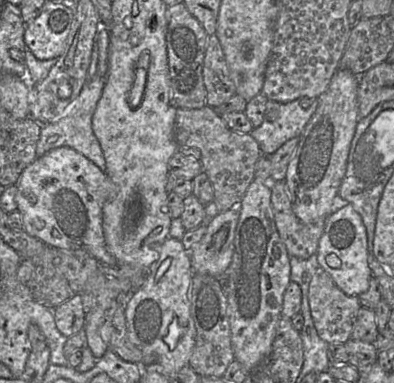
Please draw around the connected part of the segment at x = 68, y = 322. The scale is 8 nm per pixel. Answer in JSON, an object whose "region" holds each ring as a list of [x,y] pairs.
{"region":[[[76,294],[53,309],[56,327],[59,332],[67,338],[73,336],[85,325],[85,298]]]}

